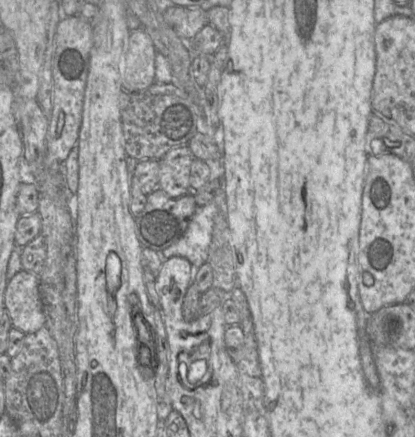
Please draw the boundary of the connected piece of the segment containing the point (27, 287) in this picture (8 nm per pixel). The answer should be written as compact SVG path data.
M20 270L8 280L4 292L4 306L12 327L25 334L34 333L45 326L39 293L39 275Z

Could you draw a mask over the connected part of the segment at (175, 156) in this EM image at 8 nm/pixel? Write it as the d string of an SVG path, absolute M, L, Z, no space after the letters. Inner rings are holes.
M188 145L170 149L160 160L158 188L172 198L179 198L191 191L190 169L194 156Z

